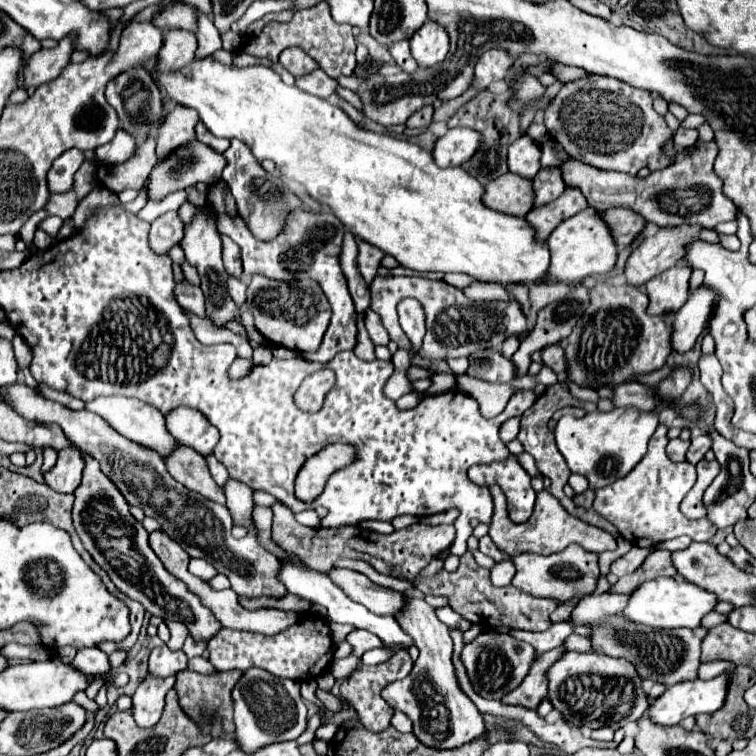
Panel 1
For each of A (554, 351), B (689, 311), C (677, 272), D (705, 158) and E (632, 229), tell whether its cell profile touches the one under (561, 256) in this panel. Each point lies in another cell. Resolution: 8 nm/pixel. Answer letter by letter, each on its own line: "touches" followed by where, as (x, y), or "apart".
A: apart
B: apart
C: apart
D: touches (595, 208)
E: touches (610, 231)

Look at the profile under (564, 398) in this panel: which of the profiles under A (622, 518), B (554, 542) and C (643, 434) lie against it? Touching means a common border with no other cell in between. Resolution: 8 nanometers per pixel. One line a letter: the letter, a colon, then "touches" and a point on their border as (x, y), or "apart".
A: touches (608, 521)
B: touches (593, 525)
C: touches (561, 453)

